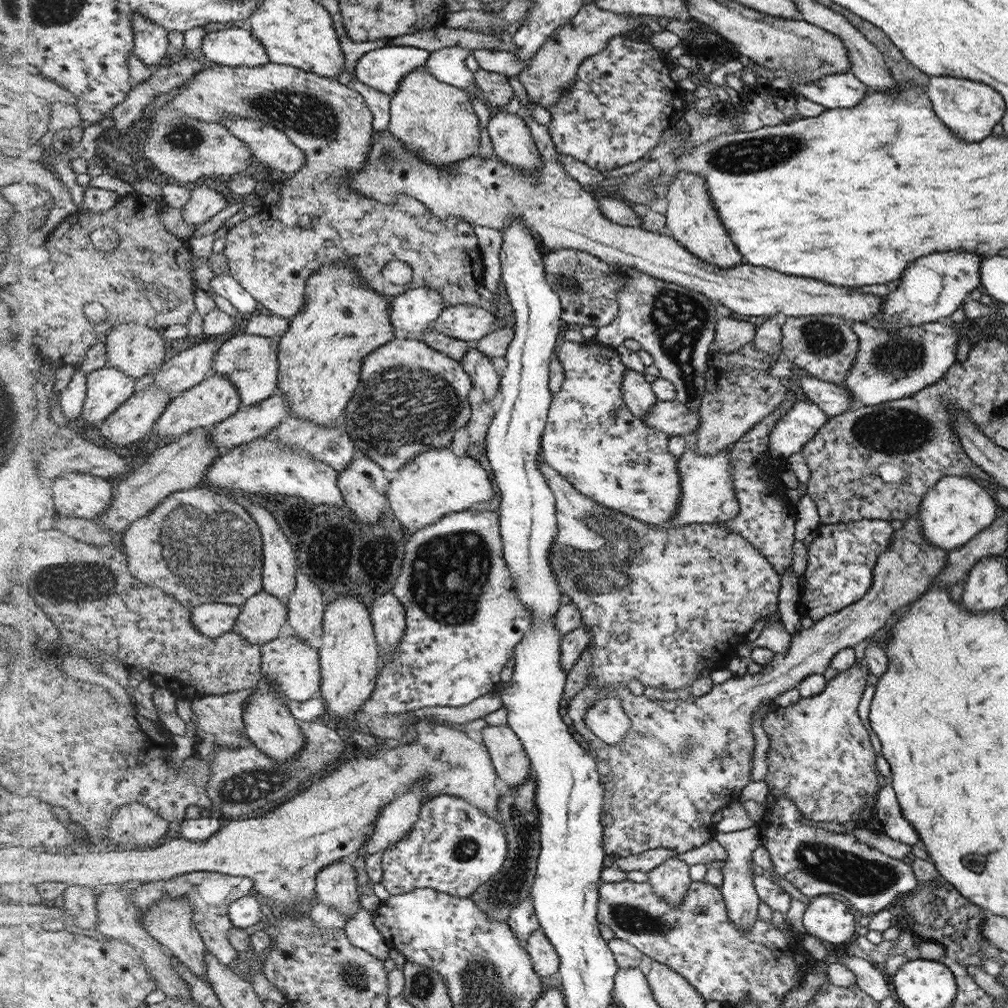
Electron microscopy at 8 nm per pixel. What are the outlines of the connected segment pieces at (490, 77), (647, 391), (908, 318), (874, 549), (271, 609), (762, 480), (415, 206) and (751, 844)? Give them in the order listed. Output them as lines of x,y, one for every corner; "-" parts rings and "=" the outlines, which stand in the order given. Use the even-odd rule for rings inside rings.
479,68
474,72
474,78
478,88
476,86
468,88
469,95
475,95
483,103
490,102
493,107
504,107
516,95
508,83
509,77
503,74
=
628,369
627,375
624,376
622,391
627,408
640,420
646,420
652,407
659,402
658,397
652,392
651,379
632,369
=
967,250
933,252
932,256
916,260
912,268
903,272
902,278
898,280
899,287
883,296
883,314
879,316
874,327
882,330
888,328
892,332
905,326
920,326
940,321
940,318
946,316
950,317
950,314
966,300
966,296
980,286
982,260
984,256
=
862,519
854,523
820,525
816,538
809,547
807,567
801,577
801,597
797,607
801,617
811,618
814,622
842,611
858,602
874,586
874,568
883,552
891,546
895,530
891,521
=
264,590
243,606
235,631
249,641
263,645
278,638
287,616
284,601
=
789,390
787,397
776,407
772,415
756,424
739,442
733,445
731,452
732,486
734,486
740,505
740,512
726,522
714,522
726,527
729,531
740,533
740,536
751,541
764,556
767,556
776,572
781,572
781,574
792,565
792,544
797,541
794,540
794,520
797,519
797,510
788,510
792,501
789,500
789,503
784,506
784,500
782,500
784,492
776,492
778,488
772,486
778,482
776,480
778,466
784,466
786,462
771,456
770,436
772,430
792,410
792,407
794,407
794,396
=
214,62
211,67
204,69
190,82
183,85
183,88
175,95
171,103
187,117
199,118
200,120
209,123
225,124
225,120
232,115
238,115
242,118
263,120
266,124
275,126
282,130
282,132
287,133
290,140
302,149
307,157
304,170
294,173
292,179
283,182
284,187
282,187
279,192
280,202
278,203
278,207
266,205
262,211
250,217
246,222
229,229
226,238
225,255
229,258
232,269
231,275
234,278
237,278
238,282
241,282
244,285
244,288
247,288
259,300
259,303
263,304
272,312
272,314
284,318
291,318
296,315
300,308
303,307
303,303
306,302
307,280
310,279
312,274
315,274
320,267
332,263
350,265
370,288
373,288
376,292
379,292
388,298
415,288
430,287
431,289
437,290
443,296
447,306
455,304
483,306
480,304
480,296
478,296
476,288
484,282
484,280
482,280
482,272
485,272
485,268
482,268
482,258
480,258
480,250
478,250
478,242
476,242
474,230
468,226
466,220
463,221
462,219
454,218
453,216
440,220
439,216
436,216
434,212
431,212
423,201
416,200
415,197
406,196
405,194
400,194
395,204
385,205
377,200
367,198
366,196
363,196
363,194
355,192
355,188
351,188
351,176
355,175
356,171
362,171
364,166
366,166
367,152
371,151
372,144
375,143
374,132
376,131
374,127
374,113
368,108
367,101
364,100
364,97
359,92
356,92
356,89
341,84
337,78
331,79
320,76
316,73
306,72
304,69
299,69
287,64
270,62
264,66
252,68
249,66
226,66
225,64
-
393,260
401,260
412,268
412,280
410,280
408,284
398,286
397,284
391,283
383,276
385,264
=
758,824
746,830
738,830
738,832
728,832
728,834
720,833
716,830
713,834
713,840
720,843
726,852
726,861
722,867
723,881
722,894
727,902
727,912
730,912
731,920
739,925
739,928
751,928
758,916
759,897
756,895
756,887
754,887
752,870
753,854
756,848
763,846
763,837
759,832

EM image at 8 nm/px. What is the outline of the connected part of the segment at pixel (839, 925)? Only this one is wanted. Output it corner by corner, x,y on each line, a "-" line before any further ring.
819,895
811,898
803,915
803,925
807,934
834,945
842,945
842,942
846,942
850,936
854,937
854,928
859,928
854,926
854,916
848,912
848,906
844,906
835,896
830,895

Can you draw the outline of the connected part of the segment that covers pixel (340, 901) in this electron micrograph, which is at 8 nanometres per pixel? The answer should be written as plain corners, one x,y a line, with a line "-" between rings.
352,859
341,860
324,868
319,873
315,886
316,902
328,908
336,908
346,921
361,907

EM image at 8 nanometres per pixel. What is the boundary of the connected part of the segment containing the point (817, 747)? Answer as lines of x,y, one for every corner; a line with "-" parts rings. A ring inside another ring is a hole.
857,660
848,670
839,672
827,682
823,692
810,698
801,698
789,707
773,705
763,718
762,726
770,740
766,755
768,765
767,782
773,796
788,796
795,801
795,806
804,819
816,822
860,822
860,813
873,794
878,793
876,776
876,752
872,748
868,728
858,718
858,704
866,688
868,668
865,660

